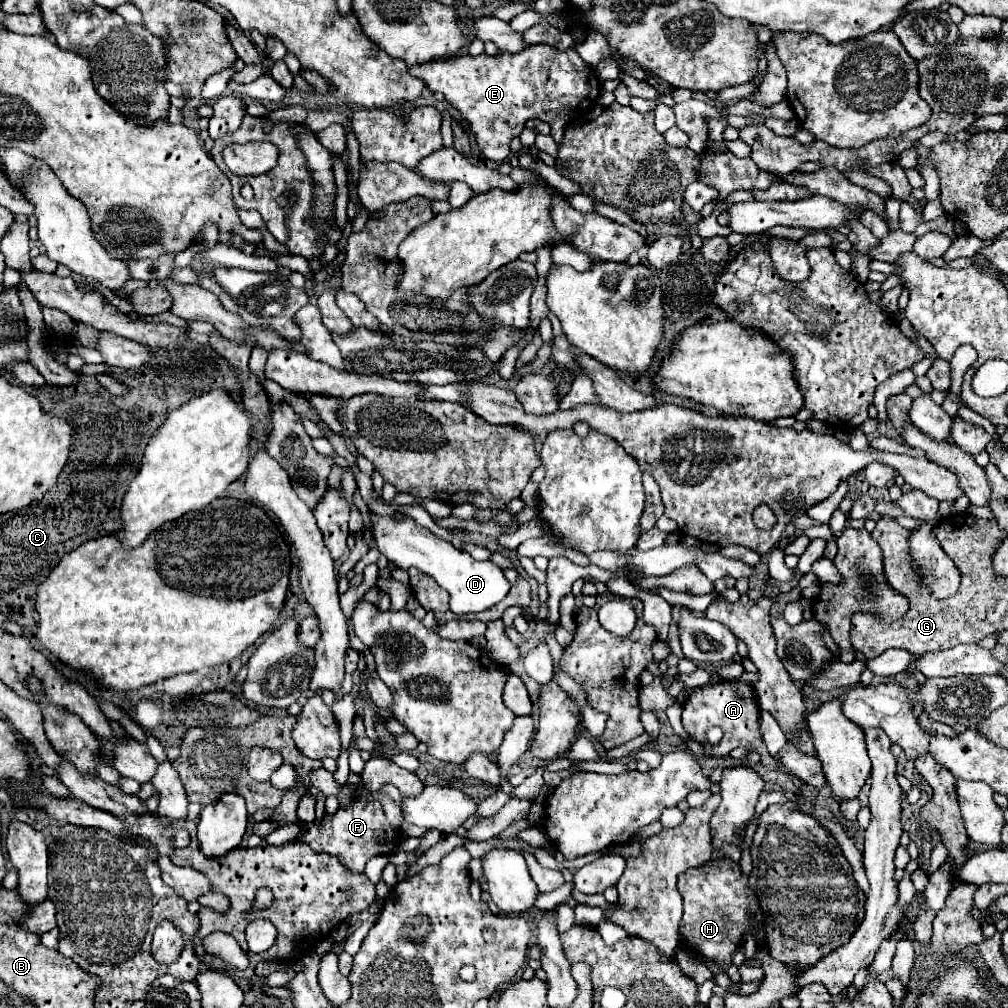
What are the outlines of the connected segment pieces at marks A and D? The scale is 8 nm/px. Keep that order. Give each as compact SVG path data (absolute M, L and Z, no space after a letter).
M719 682L713 688L701 688L693 692L685 700L683 708L683 728L687 734L691 734L699 744L705 744L705 732L709 726L719 726L723 730L723 740L711 748L711 756L721 758L727 756L731 750L743 746L747 750L757 750L761 754L761 762L769 770L777 770L775 758L767 752L765 742L759 732L759 706L753 694L753 686L743 684L743 682Z
M371 514L373 520L373 536L379 552L393 564L401 568L419 568L421 572L433 576L437 584L449 592L449 610L457 616L463 614L477 614L483 610L489 610L497 602L501 602L509 590L511 584L503 576L503 570L493 562L479 562L471 554L457 550L451 542L435 536L431 530L415 524L409 516L401 522L393 520L391 516L377 516Z

